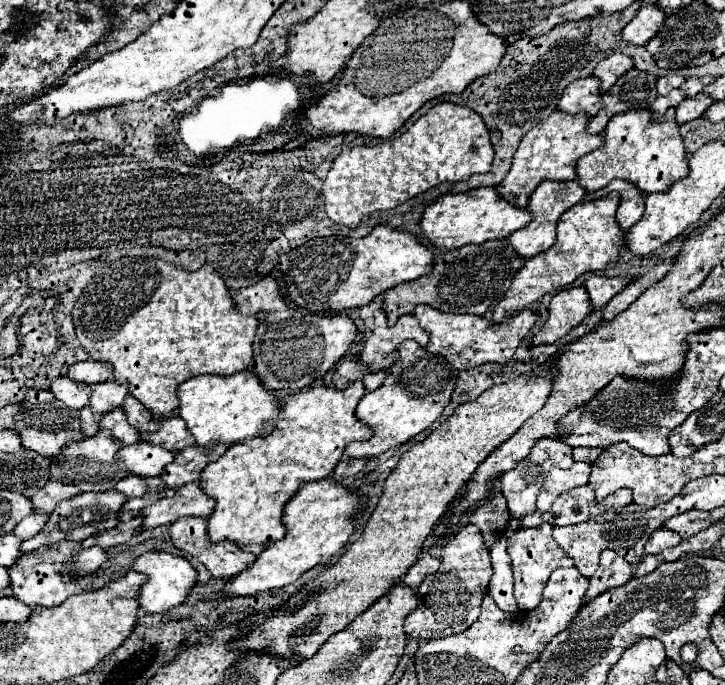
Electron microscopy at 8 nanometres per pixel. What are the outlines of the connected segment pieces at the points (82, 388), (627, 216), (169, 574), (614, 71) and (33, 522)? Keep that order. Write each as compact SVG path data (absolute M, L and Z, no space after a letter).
M57 378L53 380L51 384L51 392L57 400L61 400L65 406L69 408L83 408L89 404L89 398L91 398L91 386L87 384L77 384L69 378Z
M613 180L609 186L593 192L593 194L587 194L583 200L593 200L593 198L603 196L603 192L613 192L613 190L617 190L621 196L621 202L617 208L617 222L627 232L643 216L643 210L645 210L643 194L635 184L625 182L625 180Z
M147 552L143 556L139 556L133 566L135 572L141 572L147 576L143 588L139 588L139 606L147 612L165 612L177 604L181 604L185 600L185 596L189 594L189 588L197 582L197 570L191 566L189 560L185 560L183 556L175 556L175 554L167 554L167 552Z
M617 52L617 54L611 54L611 56L607 56L605 60L601 60L601 62L597 64L597 68L593 70L593 76L599 78L599 82L601 82L599 90L601 90L601 92L609 92L609 88L617 82L617 78L619 78L621 74L625 74L627 70L631 70L631 68L633 68L631 58Z
M31 514L31 516L23 518L23 520L17 524L17 528L13 530L13 534L15 534L19 540L29 540L31 536L35 536L35 534L45 526L47 520L49 520L49 516L45 516L45 514Z

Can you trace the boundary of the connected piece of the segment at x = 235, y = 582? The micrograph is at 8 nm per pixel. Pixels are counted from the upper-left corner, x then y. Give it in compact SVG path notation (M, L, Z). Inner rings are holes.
M319 480L303 484L297 494L285 504L283 524L287 528L285 538L269 544L261 554L257 554L255 562L229 578L223 586L223 594L229 596L255 596L265 590L283 588L293 584L301 574L311 570L317 564L325 564L333 554L337 554L347 538L353 532L353 524L349 516L359 508L361 498L355 492L349 492L345 484L337 484L333 480Z

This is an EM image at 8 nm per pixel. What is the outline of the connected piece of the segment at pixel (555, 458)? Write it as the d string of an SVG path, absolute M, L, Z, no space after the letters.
M541 438L539 442L535 442L535 446L531 448L531 452L513 468L513 470L507 470L501 474L501 492L507 500L507 506L509 506L509 512L519 518L519 516L525 516L529 512L535 510L535 500L541 492L541 486L543 482L547 480L549 472L553 468L571 468L575 462L571 458L571 446L567 446L561 438Z

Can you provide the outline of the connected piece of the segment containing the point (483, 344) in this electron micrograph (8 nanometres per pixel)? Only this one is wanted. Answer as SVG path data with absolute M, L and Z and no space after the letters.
M417 306L413 316L419 320L419 326L429 332L427 352L443 356L455 370L467 370L487 362L509 362L521 340L535 324L535 314L531 310L521 310L519 314L511 316L507 322L501 324L495 324L483 316L443 314L441 310L435 310L431 306Z

